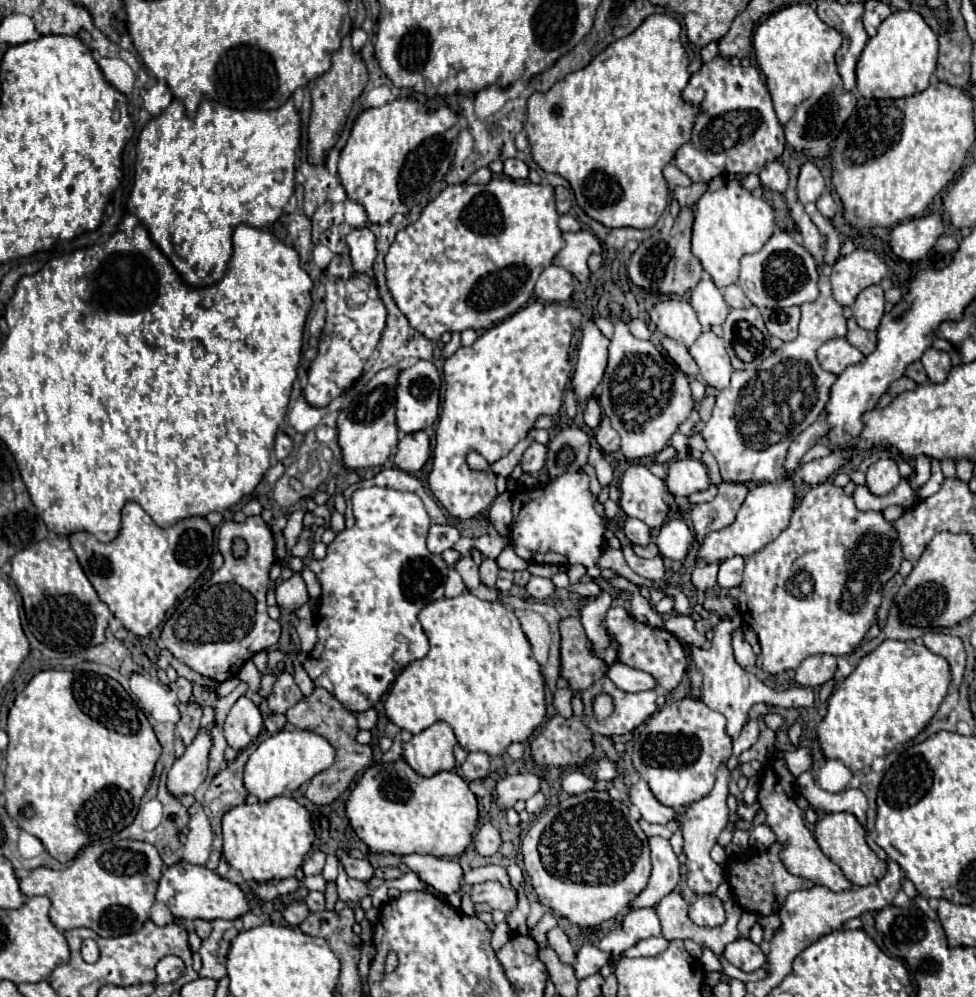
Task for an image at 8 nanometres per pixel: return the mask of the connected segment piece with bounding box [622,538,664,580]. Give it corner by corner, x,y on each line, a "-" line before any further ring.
622,538
622,552
624,552
624,558
628,562
628,566
642,578
648,578
648,580
660,580
664,576
664,564
662,564
662,558
656,556
652,560
644,560
644,558
638,558
634,552
632,552
632,544

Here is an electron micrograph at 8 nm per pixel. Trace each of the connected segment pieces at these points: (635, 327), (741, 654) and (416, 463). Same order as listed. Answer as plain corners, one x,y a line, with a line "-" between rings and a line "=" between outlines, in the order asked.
642,320
630,322
630,332
632,332
636,338
640,338
640,340
650,340
650,330
648,330
648,326
646,326
=
734,632
734,640
732,640
732,648
734,648
734,658
740,666
744,668
752,668
756,664
756,654
752,652
752,646
744,640
742,632
=
424,430
404,434
398,440
394,462
406,472
418,472
430,456
430,438

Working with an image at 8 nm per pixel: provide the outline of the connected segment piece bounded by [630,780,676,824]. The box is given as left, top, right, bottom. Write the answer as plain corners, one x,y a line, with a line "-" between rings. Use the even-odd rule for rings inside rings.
644,780
634,782
630,790
630,800
638,806
642,818
650,824
672,824
676,820
676,810
660,804

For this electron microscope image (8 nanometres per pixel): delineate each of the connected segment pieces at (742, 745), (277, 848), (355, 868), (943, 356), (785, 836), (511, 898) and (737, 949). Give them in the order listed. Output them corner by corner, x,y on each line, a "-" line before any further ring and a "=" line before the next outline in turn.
748,718
748,722
744,724
740,736
732,741
732,756
730,758
730,767
736,765
737,754
741,754
745,750
748,750
750,746
756,744
760,736
760,728
758,728
758,720
756,718
=
276,796
266,804
242,804
228,810
222,818
226,862
236,868
246,882
292,878
302,866
314,842
314,828
308,810
290,796
=
338,848
336,850
336,858
338,858
338,862
342,864
342,868
346,870
346,874
350,876
350,878
356,878
356,880
364,880
364,882
368,882
372,876
374,876
374,868
370,866
370,862
366,860
366,858
352,858
350,854
348,854
348,850
344,850
344,848
=
928,348
922,354
922,364
924,364
924,370
926,370
930,382
944,382
950,368
952,368
950,356
942,350
936,350
936,348
=
770,760
764,768
762,780
760,780
760,790
758,790
758,802
762,806
762,810
766,812
766,824
774,830
776,840
784,842
786,848
782,850
782,862
788,868
790,874
794,876
802,876
812,880
816,886
826,886
832,892
844,892
844,890
852,890
852,882
848,882
842,874
842,870
828,858
822,854
820,846
816,844
812,832
804,826
804,818
802,818
802,810
796,806
794,796
796,796
796,778
786,770
782,760
=
500,882
474,884
468,894
474,904
486,902
488,906
504,912
512,912
516,908
516,892
512,888
504,888
=
738,938
726,946
724,958
744,972
754,972
766,962
766,956
762,954
760,946
756,946
750,940
742,940
742,938

